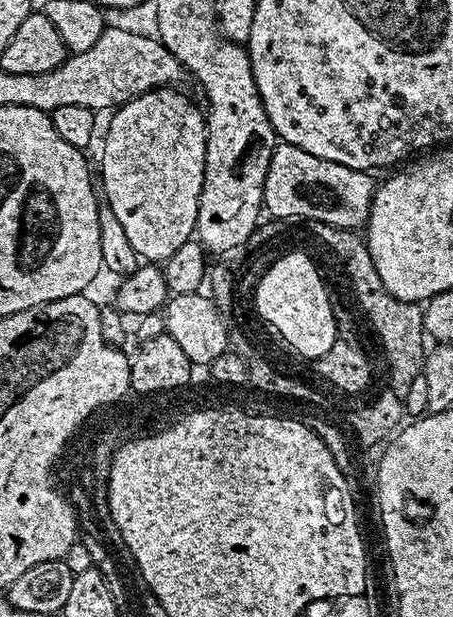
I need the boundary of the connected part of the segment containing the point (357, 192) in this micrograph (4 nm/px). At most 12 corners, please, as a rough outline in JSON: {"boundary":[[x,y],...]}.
{"boundary":[[276,143],[264,209],[366,225],[371,172]]}

